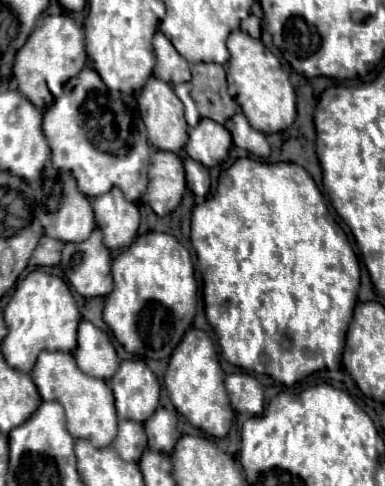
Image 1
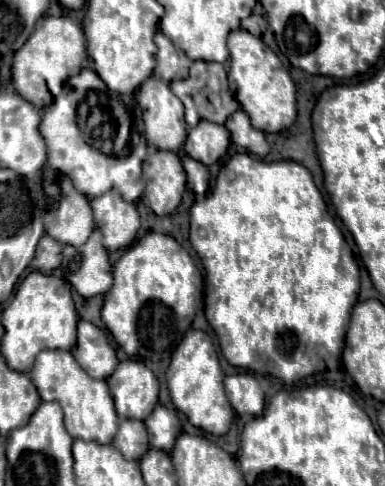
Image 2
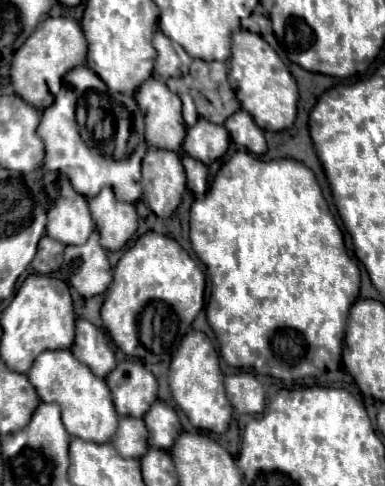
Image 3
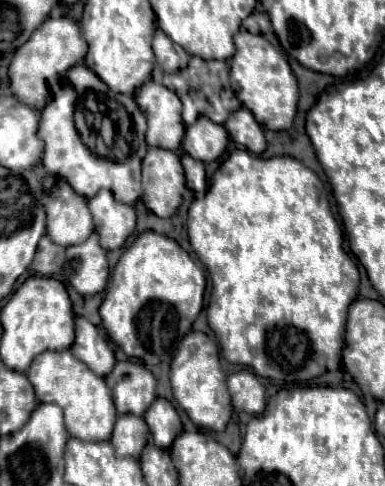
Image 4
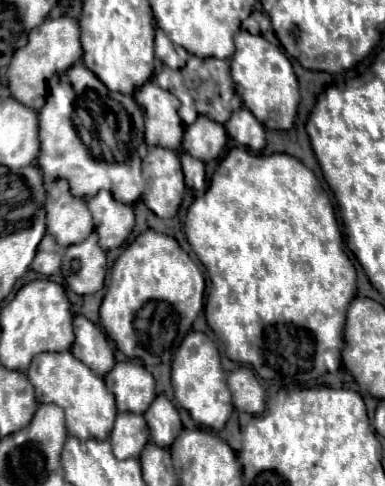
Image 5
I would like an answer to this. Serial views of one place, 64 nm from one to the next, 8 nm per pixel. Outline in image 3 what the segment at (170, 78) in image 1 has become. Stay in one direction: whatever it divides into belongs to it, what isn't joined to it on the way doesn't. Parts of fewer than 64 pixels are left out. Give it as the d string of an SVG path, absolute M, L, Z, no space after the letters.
M160 30L154 34L152 46L156 48L158 56L156 56L156 64L154 64L154 72L160 74L162 78L170 78L170 76L180 76L180 56L176 54L172 40L166 38Z

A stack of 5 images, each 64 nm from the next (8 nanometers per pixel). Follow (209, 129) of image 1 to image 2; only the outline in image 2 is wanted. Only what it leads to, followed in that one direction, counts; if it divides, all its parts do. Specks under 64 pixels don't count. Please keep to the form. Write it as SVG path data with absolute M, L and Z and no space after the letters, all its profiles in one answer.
M200 120L198 126L188 130L184 150L194 160L200 160L202 164L210 166L226 154L228 146L230 146L230 136L222 124Z

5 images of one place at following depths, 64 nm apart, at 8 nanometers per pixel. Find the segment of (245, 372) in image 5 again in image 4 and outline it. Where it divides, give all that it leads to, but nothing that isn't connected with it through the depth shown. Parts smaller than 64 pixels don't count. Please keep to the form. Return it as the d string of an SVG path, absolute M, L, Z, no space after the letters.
M240 370L228 376L228 390L232 394L232 404L238 412L262 414L266 406L264 386L258 382L256 374L250 370Z

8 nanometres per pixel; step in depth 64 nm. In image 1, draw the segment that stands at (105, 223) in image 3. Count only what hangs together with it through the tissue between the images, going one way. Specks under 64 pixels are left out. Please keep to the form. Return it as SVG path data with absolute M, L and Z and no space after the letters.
M118 188L92 200L94 218L104 234L104 246L110 250L128 248L140 226L140 212L134 202L128 202Z

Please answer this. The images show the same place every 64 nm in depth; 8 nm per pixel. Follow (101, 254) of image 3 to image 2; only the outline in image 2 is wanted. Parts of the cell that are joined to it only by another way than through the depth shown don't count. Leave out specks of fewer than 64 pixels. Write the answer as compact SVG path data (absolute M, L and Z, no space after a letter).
M94 230L86 244L64 246L66 280L84 298L106 294L112 286L112 266L108 252L100 244L100 240L100 230Z

